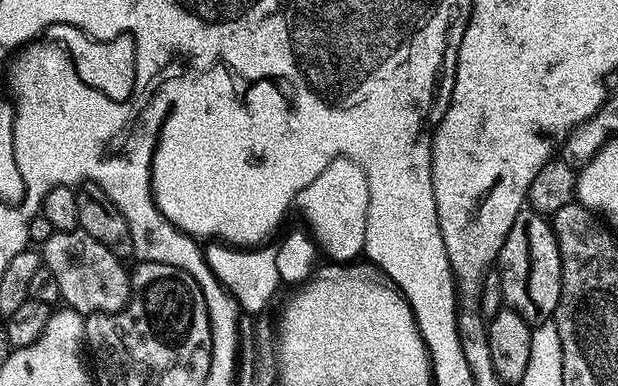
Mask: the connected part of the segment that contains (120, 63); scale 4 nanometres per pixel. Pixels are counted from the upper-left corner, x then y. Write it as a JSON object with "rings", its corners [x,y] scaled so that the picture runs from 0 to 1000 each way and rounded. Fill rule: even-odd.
{"rings":[[[84,62],[71,80],[76,106],[100,117],[113,142],[125,197],[180,259],[197,264],[214,249],[220,210],[220,111],[207,85],[173,98],[142,93],[136,75],[112,62]]]}

